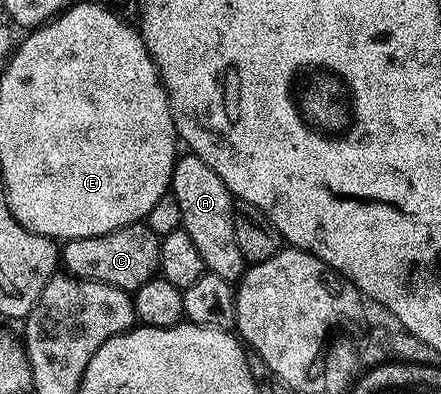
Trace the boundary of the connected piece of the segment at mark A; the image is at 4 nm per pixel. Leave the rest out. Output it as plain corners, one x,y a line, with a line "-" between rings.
188,152
175,161
169,193
174,195
176,204
180,204
182,229
186,230
188,237
196,243
196,249
200,251
200,260
204,260
207,271
229,283
241,278
248,263
240,252
240,247
236,245
236,202
224,180
220,180
220,176
216,176
216,172
213,172
208,164

